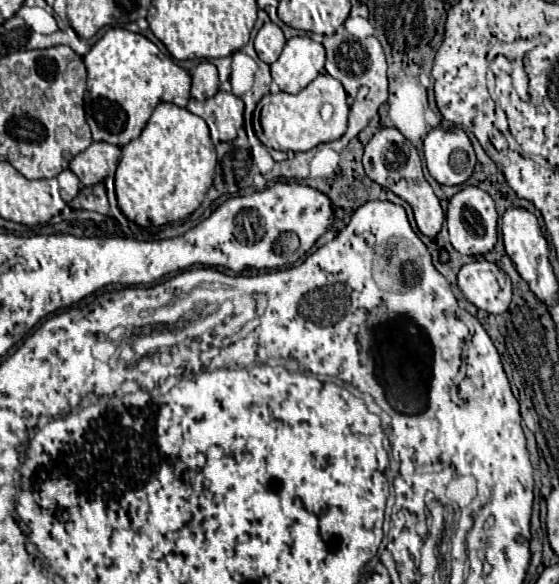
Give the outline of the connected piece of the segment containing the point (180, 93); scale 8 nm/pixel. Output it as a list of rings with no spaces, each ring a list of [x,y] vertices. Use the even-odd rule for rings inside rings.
[[[110,28],[84,56],[88,88],[84,96],[86,120],[92,138],[114,146],[126,146],[140,136],[150,114],[160,102],[186,106],[190,100],[190,76],[170,56],[162,54],[142,34]]]

